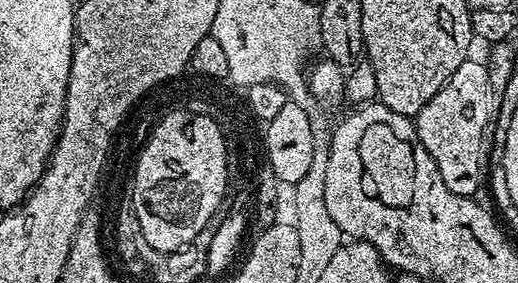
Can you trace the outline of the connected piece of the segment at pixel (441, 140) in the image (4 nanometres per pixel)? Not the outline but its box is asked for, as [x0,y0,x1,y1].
[413,60,496,198]

